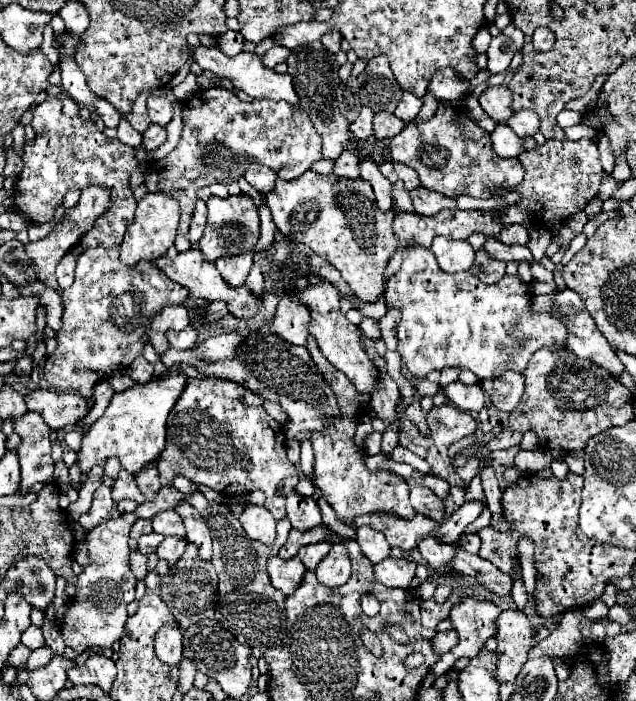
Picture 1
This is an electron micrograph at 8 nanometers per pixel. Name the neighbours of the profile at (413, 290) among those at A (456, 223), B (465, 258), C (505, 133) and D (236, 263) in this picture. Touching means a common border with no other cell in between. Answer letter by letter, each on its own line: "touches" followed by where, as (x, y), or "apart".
A: touches (404, 252)
B: touches (442, 268)
C: apart
D: apart

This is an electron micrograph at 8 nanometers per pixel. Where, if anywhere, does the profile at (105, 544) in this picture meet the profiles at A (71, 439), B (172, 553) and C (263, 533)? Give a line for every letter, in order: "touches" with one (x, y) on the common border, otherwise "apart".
A: apart
B: apart
C: apart

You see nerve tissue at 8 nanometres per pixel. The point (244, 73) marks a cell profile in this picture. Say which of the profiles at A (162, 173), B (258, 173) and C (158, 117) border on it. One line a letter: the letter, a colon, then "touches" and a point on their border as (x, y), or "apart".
A: touches (276, 100)
B: apart
C: apart

